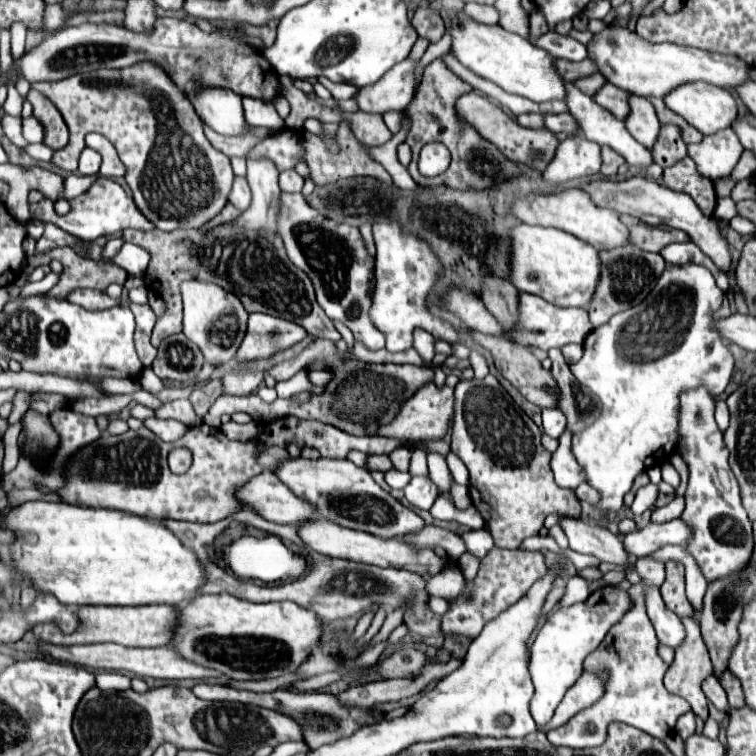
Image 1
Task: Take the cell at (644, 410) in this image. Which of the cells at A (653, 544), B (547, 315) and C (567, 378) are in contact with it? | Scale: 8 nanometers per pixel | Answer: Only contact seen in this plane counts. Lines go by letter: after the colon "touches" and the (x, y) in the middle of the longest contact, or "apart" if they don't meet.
A: apart
B: touches (586, 336)
C: touches (592, 393)

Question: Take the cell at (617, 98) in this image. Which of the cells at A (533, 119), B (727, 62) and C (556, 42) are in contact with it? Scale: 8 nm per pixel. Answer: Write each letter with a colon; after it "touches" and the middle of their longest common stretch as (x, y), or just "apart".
A: apart
B: touches (620, 87)
C: apart

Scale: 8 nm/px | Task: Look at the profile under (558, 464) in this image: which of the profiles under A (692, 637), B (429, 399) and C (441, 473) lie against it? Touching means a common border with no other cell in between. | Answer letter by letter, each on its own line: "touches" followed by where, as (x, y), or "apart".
A: apart
B: apart
C: apart

